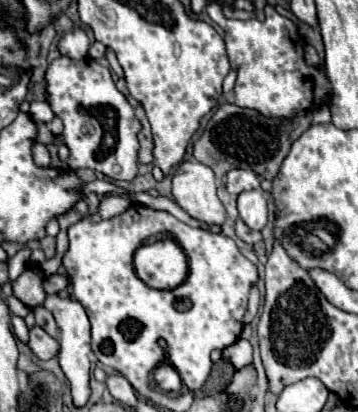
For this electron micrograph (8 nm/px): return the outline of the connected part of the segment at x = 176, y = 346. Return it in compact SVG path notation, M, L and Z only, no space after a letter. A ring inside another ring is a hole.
M133 204L111 220L91 222L89 218L83 218L67 228L67 236L69 248L63 256L63 266L71 276L71 296L85 308L89 316L91 348L97 360L103 366L121 372L141 396L145 396L149 374L157 368L157 364L163 364L165 360L179 372L189 392L199 390L211 372L211 350L227 348L241 336L249 288L253 282L257 282L257 266L239 252L237 244L229 236L203 232L185 222L179 222L169 212L153 210L143 204ZM169 228L181 228L181 248L189 260L189 274L179 288L155 290L137 278L133 268L133 254L139 248L139 242L145 242L157 234L169 234ZM157 340L163 340L165 346L161 346Z

